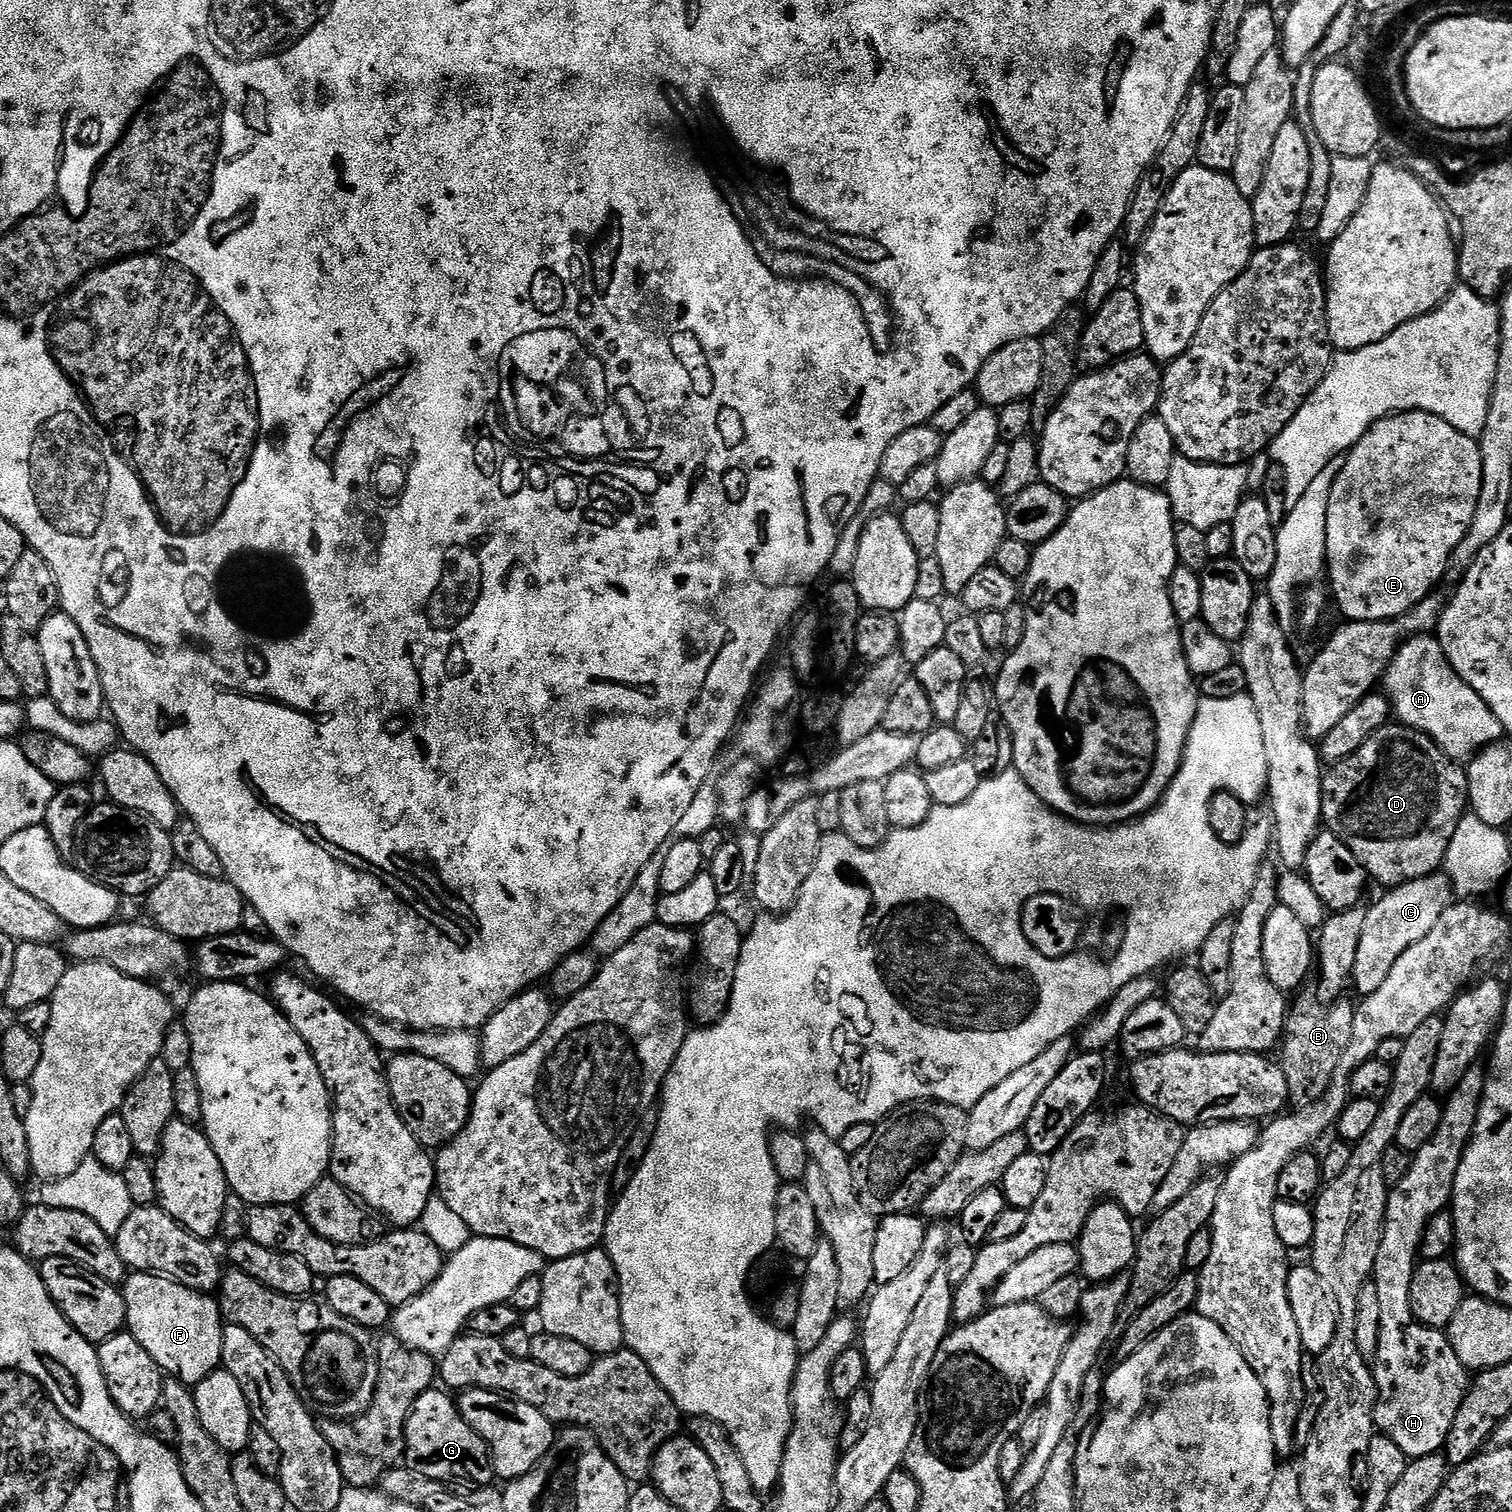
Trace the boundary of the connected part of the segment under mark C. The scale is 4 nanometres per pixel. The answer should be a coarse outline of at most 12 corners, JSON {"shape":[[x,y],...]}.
{"shape":[[1435,875],[1368,908],[1351,979],[1361,997],[1448,909]]}

